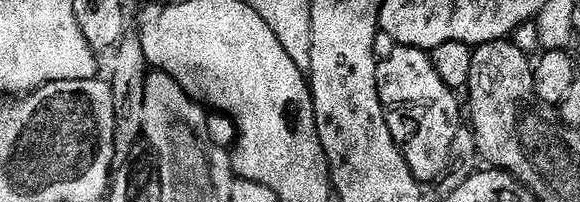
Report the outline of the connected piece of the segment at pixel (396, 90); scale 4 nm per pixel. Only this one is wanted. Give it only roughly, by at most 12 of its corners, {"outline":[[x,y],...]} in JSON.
{"outline":[[391,47],[378,93],[419,182],[450,160],[458,100],[423,49]]}

